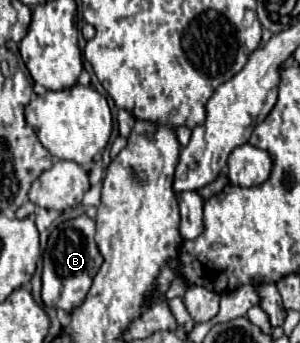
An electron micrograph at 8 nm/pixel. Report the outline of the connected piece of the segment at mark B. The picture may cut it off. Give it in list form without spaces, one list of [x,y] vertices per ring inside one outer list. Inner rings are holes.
[[[81,215],[77,219],[61,223],[49,235],[49,243],[43,253],[43,303],[47,307],[73,313],[73,309],[85,301],[85,295],[101,265],[103,257],[95,243],[95,221],[91,221],[87,215]]]

